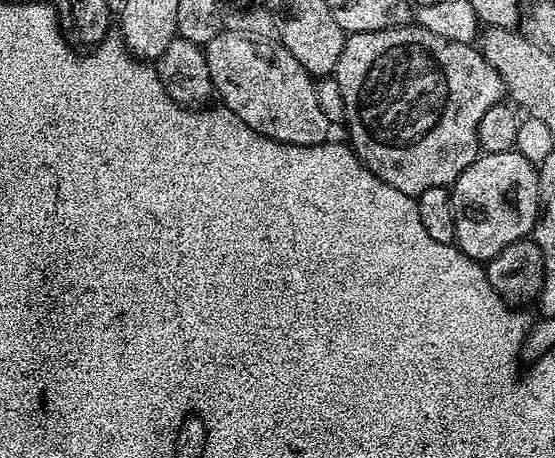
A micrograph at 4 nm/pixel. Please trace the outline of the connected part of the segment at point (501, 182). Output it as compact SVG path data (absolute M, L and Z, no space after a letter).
M517 150L504 154L482 154L479 160L471 159L466 168L454 179L450 188L450 205L454 215L456 234L454 244L468 258L489 262L512 242L527 239L538 220L538 170L528 158Z

